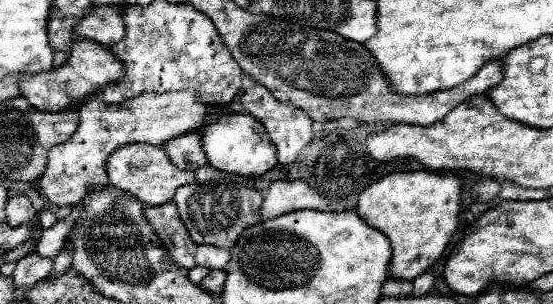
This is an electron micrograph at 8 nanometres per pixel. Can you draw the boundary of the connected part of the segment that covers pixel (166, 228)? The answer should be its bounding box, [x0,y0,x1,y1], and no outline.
[144,200,196,270]

